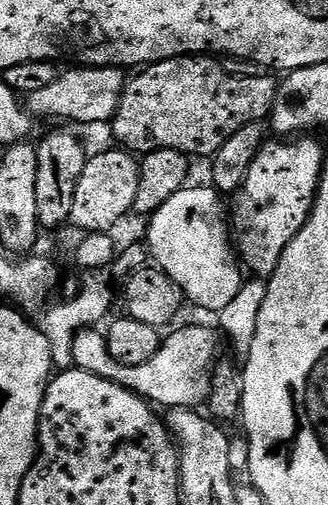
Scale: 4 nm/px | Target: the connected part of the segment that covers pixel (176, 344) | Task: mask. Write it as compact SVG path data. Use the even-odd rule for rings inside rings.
M181 327L172 331L164 336L151 361L143 361L143 365L119 365L119 361L111 357L111 349L107 349L105 335L97 329L86 329L77 334L73 342L73 367L78 371L95 373L95 377L103 377L107 381L115 381L158 408L200 408L208 400L213 366L219 359L218 332L209 327Z

